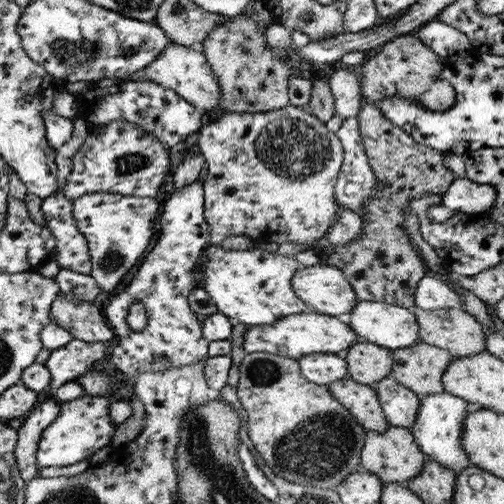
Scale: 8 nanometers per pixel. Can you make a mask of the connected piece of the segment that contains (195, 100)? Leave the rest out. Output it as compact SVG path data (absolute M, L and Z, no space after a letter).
M171 42L162 52L162 55L158 56L158 59L133 76L123 78L123 81L141 80L141 78L156 81L157 84L165 86L165 88L173 89L176 93L185 97L187 101L190 101L190 104L202 108L204 112L216 110L222 96L221 84L213 72L212 65L206 62L205 54L200 56L200 52L194 52L190 48L185 48L184 45L176 45Z

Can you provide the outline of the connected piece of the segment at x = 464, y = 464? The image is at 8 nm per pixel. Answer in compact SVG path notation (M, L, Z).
M446 391L421 397L420 415L412 428L413 436L425 456L441 461L442 464L446 464L446 468L452 468L456 474L464 472L472 465L465 448L462 447L465 420L470 408L468 401Z

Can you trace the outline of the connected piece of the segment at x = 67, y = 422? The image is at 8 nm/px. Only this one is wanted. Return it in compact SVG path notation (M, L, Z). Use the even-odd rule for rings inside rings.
M85 394L61 403L61 414L41 435L37 452L38 465L65 467L82 462L82 459L92 456L104 446L112 446L114 434L117 434L118 428L118 424L110 416L110 404L113 399L113 396Z

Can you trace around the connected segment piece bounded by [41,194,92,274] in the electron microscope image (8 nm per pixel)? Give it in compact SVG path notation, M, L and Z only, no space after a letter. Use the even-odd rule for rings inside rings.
M54 194L42 199L41 209L44 211L46 223L51 227L57 240L54 256L57 263L61 268L72 272L90 274L92 262L88 242L76 228L72 205L72 200Z

